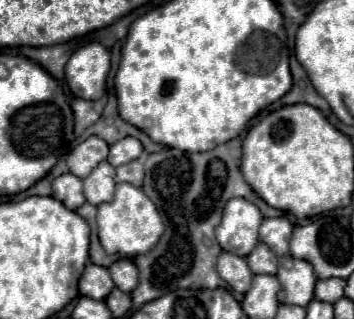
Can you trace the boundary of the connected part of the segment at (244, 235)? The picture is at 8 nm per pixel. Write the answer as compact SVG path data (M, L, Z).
M231 199L223 211L223 221L215 229L215 237L223 251L247 257L259 243L259 227L263 215L257 205L247 199Z

